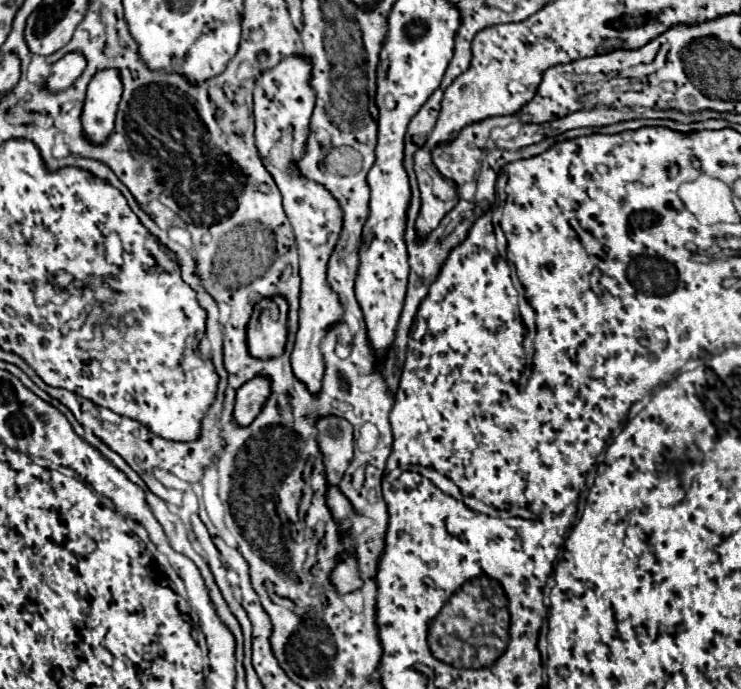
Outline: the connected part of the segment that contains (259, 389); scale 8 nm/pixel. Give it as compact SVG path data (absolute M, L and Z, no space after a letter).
M256 375L240 391L236 393L236 407L234 407L234 419L240 425L248 425L256 419L264 403L268 401L272 393L272 381L266 375Z

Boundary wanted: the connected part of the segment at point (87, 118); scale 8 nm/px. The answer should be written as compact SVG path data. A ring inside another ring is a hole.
M102 69L92 77L84 101L82 123L84 133L94 143L100 143L100 139L106 139L110 135L122 91L124 85L118 69Z

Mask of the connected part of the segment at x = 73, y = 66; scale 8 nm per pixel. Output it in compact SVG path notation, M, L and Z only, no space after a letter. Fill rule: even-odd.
M70 51L66 53L62 59L58 59L52 69L50 69L50 75L46 79L48 83L48 89L52 91L60 91L60 89L66 89L70 87L80 75L82 71L86 69L86 57L80 53L80 51Z

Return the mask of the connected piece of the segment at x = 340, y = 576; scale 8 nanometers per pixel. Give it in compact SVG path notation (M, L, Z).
M348 555L340 567L336 567L336 571L332 571L332 583L336 585L340 595L346 595L350 591L356 591L362 587L362 579L356 567L356 559L352 555Z

